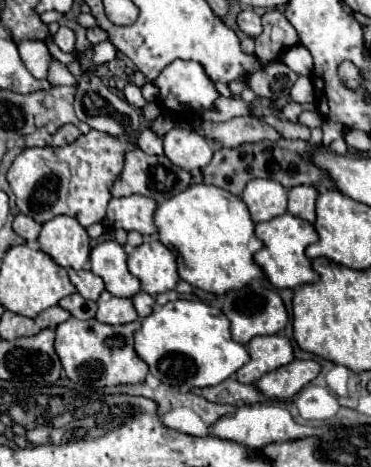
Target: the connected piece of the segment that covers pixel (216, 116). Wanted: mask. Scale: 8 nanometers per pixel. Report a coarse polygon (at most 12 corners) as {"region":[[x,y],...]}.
{"region":[[217,98],[217,110],[199,112],[203,120],[225,122],[235,116],[247,116],[249,102]]}

